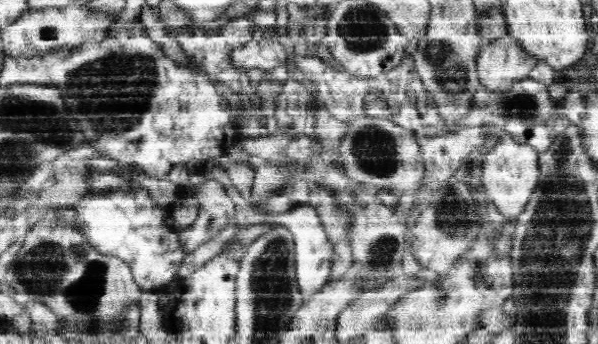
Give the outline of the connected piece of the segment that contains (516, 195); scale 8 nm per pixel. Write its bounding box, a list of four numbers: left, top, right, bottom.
[481,139,540,218]

